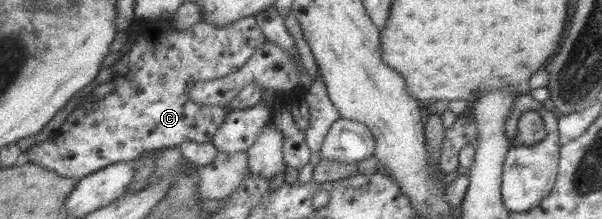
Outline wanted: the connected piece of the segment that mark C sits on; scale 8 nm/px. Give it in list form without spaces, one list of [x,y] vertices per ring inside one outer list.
[[[253,16],[240,18],[220,27],[213,25],[213,23],[209,23],[209,21],[201,20],[185,29],[173,29],[173,25],[169,23],[169,18],[162,21],[159,19],[148,19],[147,22],[141,22],[141,20],[137,20],[137,17],[135,17],[135,20],[131,22],[131,30],[135,30],[135,32],[137,32],[137,36],[135,36],[135,39],[132,40],[133,44],[129,48],[129,51],[125,54],[119,54],[119,58],[114,62],[115,65],[113,65],[112,79],[110,80],[110,82],[113,82],[113,91],[97,99],[97,101],[95,101],[95,103],[91,103],[90,106],[78,108],[76,112],[68,114],[62,125],[57,129],[57,131],[51,134],[50,137],[40,142],[40,144],[37,144],[37,146],[33,145],[30,148],[27,148],[27,150],[25,150],[25,154],[27,154],[27,160],[29,160],[29,162],[41,164],[43,168],[55,171],[55,173],[59,176],[77,180],[81,177],[87,176],[88,174],[97,172],[97,170],[101,170],[102,168],[105,168],[105,166],[113,164],[114,162],[133,162],[135,158],[141,157],[148,151],[179,146],[181,142],[187,142],[188,140],[192,140],[197,144],[202,142],[210,142],[211,138],[214,138],[217,126],[223,122],[223,118],[225,118],[229,110],[244,110],[245,108],[256,106],[259,100],[262,99],[261,87],[259,87],[257,83],[243,85],[239,93],[237,93],[237,95],[235,95],[231,100],[227,101],[227,103],[223,106],[204,106],[204,104],[191,101],[191,99],[187,98],[185,92],[183,92],[187,84],[191,85],[193,82],[212,81],[216,78],[223,78],[225,74],[229,74],[229,72],[233,72],[243,66],[245,60],[253,54],[253,50],[257,50],[257,47],[261,46],[261,43],[266,41],[265,35],[263,35],[263,33],[261,33],[261,29],[257,27],[257,23],[255,22],[255,19],[253,19]]]

